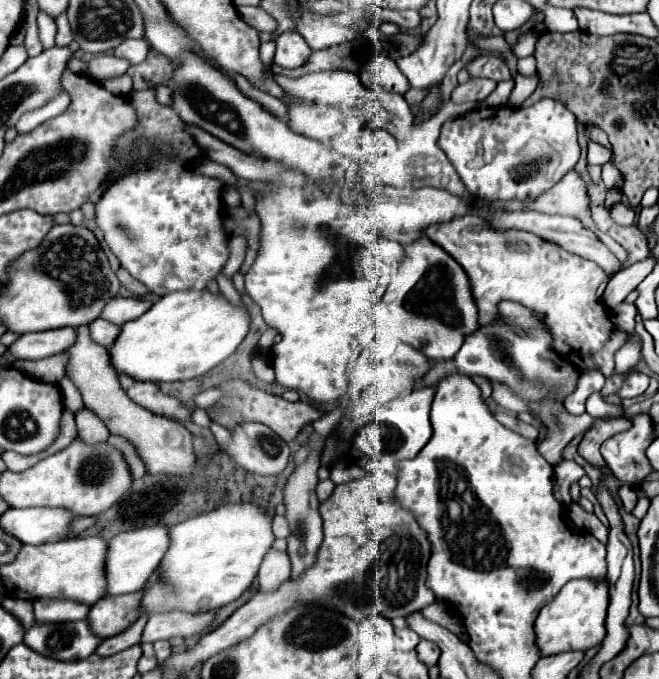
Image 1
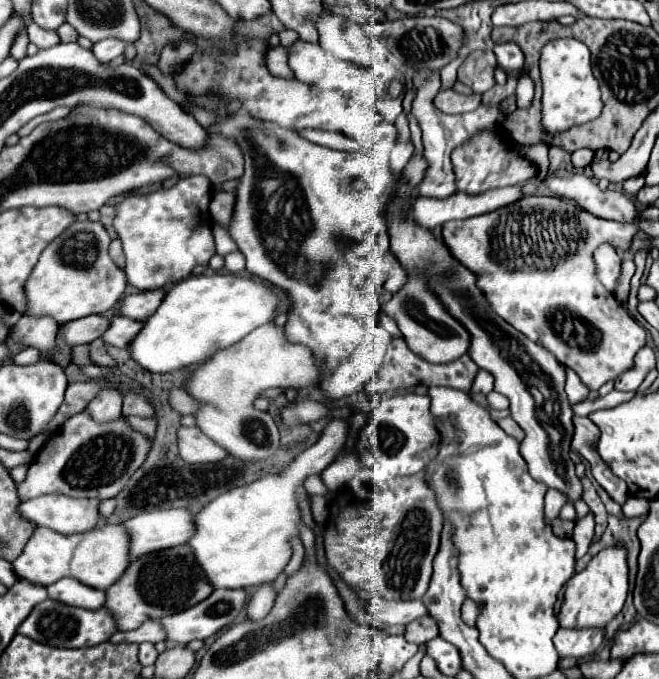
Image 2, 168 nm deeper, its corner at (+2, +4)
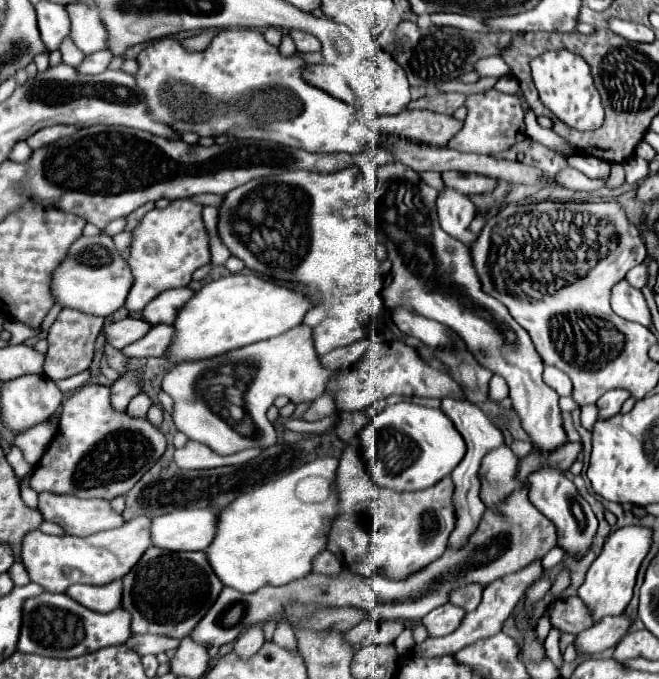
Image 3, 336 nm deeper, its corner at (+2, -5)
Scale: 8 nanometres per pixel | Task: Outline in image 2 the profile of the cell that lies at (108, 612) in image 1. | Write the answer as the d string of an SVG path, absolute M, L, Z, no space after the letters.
M180 545L136 559L124 571L120 581L116 581L106 591L104 609L112 613L118 631L130 631L140 627L146 619L158 621L164 615L184 611L204 601L210 593L212 587L208 585L208 581L204 581L204 573L200 573L200 569L196 567L192 549L188 549L188 545Z

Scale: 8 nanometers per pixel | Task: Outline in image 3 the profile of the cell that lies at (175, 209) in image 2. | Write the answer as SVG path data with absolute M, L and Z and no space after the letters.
M188 198L174 200L164 210L150 210L132 234L134 240L128 264L134 274L134 286L124 304L130 314L140 314L144 306L164 290L188 286L192 280L192 272L204 264L210 264L210 248L206 226L202 222L202 206L194 204Z

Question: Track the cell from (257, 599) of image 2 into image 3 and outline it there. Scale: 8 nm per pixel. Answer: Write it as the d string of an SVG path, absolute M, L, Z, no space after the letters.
M252 626L252 630L246 630L234 644L234 654L240 660L252 658L264 644L264 632L262 626Z

